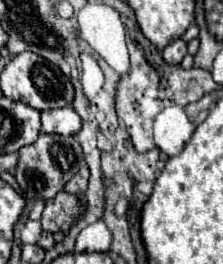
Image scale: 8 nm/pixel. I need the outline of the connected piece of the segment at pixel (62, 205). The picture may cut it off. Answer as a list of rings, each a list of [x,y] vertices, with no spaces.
[[[60,191],[56,197],[46,201],[46,207],[42,211],[42,229],[50,233],[66,233],[74,221],[74,217],[80,213],[80,201],[76,195],[70,195],[66,191]]]

